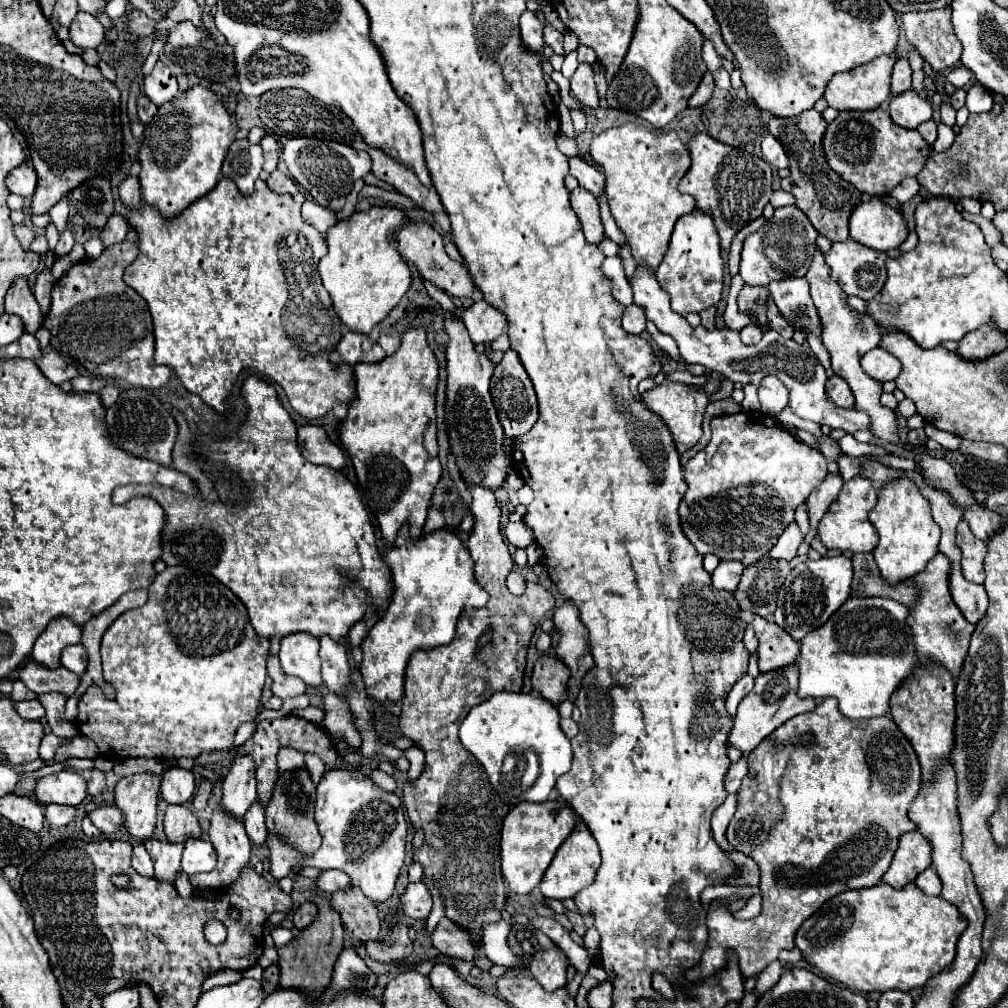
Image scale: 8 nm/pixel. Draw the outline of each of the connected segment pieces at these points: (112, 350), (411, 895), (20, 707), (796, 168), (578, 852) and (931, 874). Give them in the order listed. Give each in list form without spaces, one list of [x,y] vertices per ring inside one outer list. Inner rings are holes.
[[[119,242],[103,250],[95,260],[85,258],[69,268],[53,286],[51,310],[43,320],[43,326],[51,332],[51,346],[69,364],[81,366],[87,374],[99,378],[123,378],[139,388],[159,388],[153,368],[153,322],[147,310],[147,302],[125,284],[125,268],[139,256],[139,246],[135,242]]]
[[[409,882],[405,894],[399,896],[399,908],[413,920],[423,920],[431,912],[431,894],[423,882]]]
[[[13,700],[13,706],[15,706],[17,714],[27,720],[41,720],[45,716],[45,708],[41,706],[39,700],[23,700],[23,702]]]
[[[813,108],[793,118],[771,118],[767,130],[781,140],[787,156],[789,156],[789,170],[791,174],[781,180],[781,188],[795,196],[797,208],[811,220],[815,230],[829,238],[831,242],[843,242],[849,238],[849,218],[857,204],[863,202],[863,194],[851,184],[845,182],[835,170],[829,168],[825,150],[823,150],[823,136],[827,130],[827,122],[823,116]]]
[[[577,820],[577,826],[573,828],[573,832],[569,834],[569,838],[565,840],[565,844],[557,850],[553,862],[549,864],[543,880],[541,880],[541,892],[543,896],[549,898],[573,898],[581,888],[585,888],[587,884],[591,884],[597,868],[601,864],[601,854],[599,854],[599,846],[595,844],[595,838],[591,836],[589,828],[583,826],[583,820]]]
[[[929,866],[923,874],[919,874],[919,876],[915,878],[915,884],[917,884],[925,894],[929,894],[929,896],[939,896],[939,894],[941,894],[941,880],[939,880],[939,876],[937,876],[937,872],[935,872],[933,866]]]

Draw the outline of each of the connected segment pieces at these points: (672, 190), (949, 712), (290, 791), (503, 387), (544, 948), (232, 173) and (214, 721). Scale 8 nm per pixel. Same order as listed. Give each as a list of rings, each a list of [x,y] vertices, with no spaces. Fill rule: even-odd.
[[[627,122],[595,136],[591,142],[591,156],[603,166],[611,214],[619,230],[627,236],[631,254],[637,262],[655,270],[667,250],[677,218],[697,208],[693,198],[683,198],[683,194],[677,192],[679,180],[691,166],[687,146],[673,130],[655,134],[645,126]]]
[[[919,666],[915,670],[915,676],[907,680],[905,688],[899,688],[891,700],[891,716],[899,730],[907,736],[911,746],[915,748],[921,770],[923,770],[923,784],[933,784],[939,768],[943,762],[951,764],[951,752],[955,748],[955,680],[953,676],[939,666],[933,666],[931,670]]]
[[[297,770],[297,772],[283,772],[281,778],[277,780],[273,800],[267,806],[267,830],[279,838],[291,848],[295,848],[299,854],[309,856],[321,846],[321,834],[317,830],[315,818],[315,784],[311,782],[311,776],[307,770]]]
[[[507,350],[503,354],[503,360],[499,362],[499,366],[493,372],[491,378],[491,396],[499,414],[499,422],[505,430],[507,438],[517,438],[521,434],[525,434],[529,428],[533,428],[533,424],[537,422],[537,398],[535,398],[535,390],[533,384],[519,360],[519,356],[513,350]]]
[[[539,938],[539,946],[531,954],[529,972],[531,976],[547,990],[559,990],[565,986],[565,968],[567,968],[567,956],[547,938]]]
[[[235,140],[223,162],[221,176],[231,178],[243,196],[253,192],[253,184],[263,168],[263,152],[259,144],[249,144],[247,140]]]
[[[167,566],[161,574],[157,574],[155,582],[149,588],[149,600],[145,602],[145,606],[141,608],[133,608],[123,612],[105,632],[103,642],[101,642],[101,660],[103,660],[103,678],[105,682],[115,686],[115,700],[107,700],[103,696],[103,692],[91,684],[87,688],[87,692],[81,696],[79,700],[79,716],[77,716],[77,728],[83,736],[91,738],[97,746],[101,756],[105,758],[131,758],[131,756],[143,756],[143,758],[157,758],[157,760],[179,760],[181,758],[195,758],[199,756],[203,750],[225,750],[233,744],[235,732],[239,728],[239,724],[253,720],[259,714],[259,706],[261,706],[261,692],[265,686],[265,678],[267,678],[267,656],[269,656],[269,640],[267,638],[259,638],[249,622],[247,610],[243,606],[243,602],[225,588],[225,584],[221,584],[215,576],[199,572],[199,570],[191,570],[187,566]]]

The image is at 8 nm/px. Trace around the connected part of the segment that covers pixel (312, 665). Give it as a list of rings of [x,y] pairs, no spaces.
[[[299,632],[281,640],[281,668],[289,676],[301,678],[309,688],[321,688],[321,662],[319,662],[319,640]]]

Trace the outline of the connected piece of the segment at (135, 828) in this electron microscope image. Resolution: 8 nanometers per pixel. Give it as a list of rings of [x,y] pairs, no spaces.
[[[135,774],[121,778],[115,786],[115,806],[123,812],[123,826],[129,836],[143,842],[153,836],[159,796],[159,778]]]

